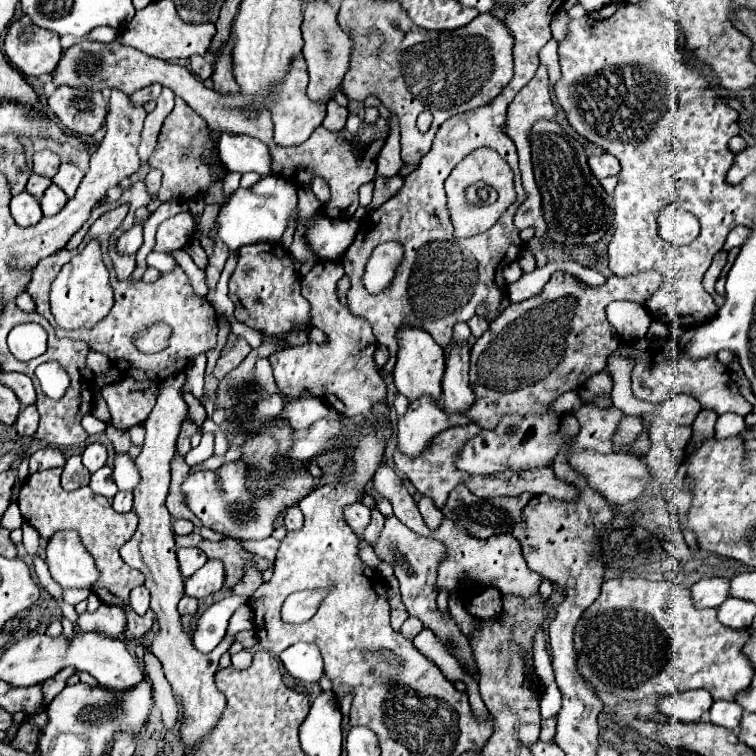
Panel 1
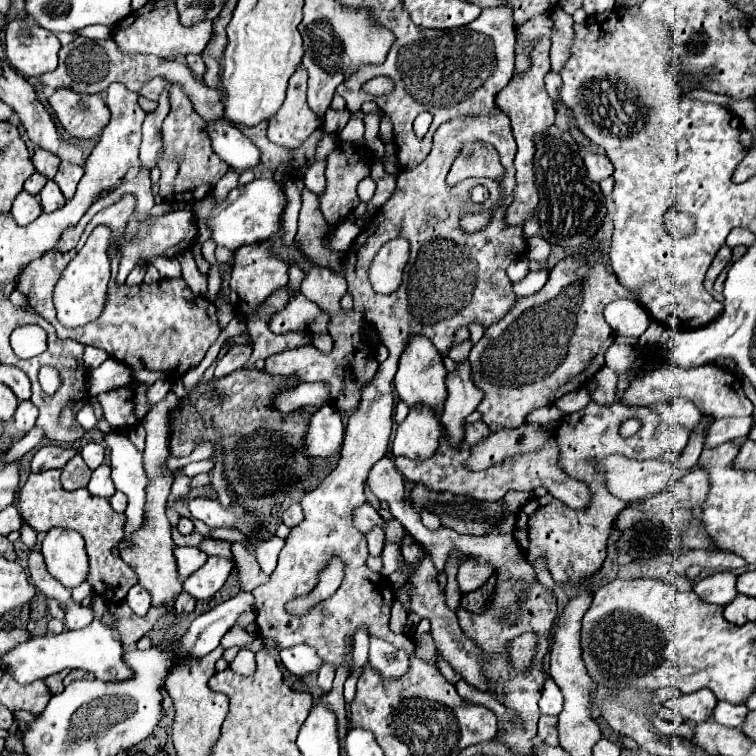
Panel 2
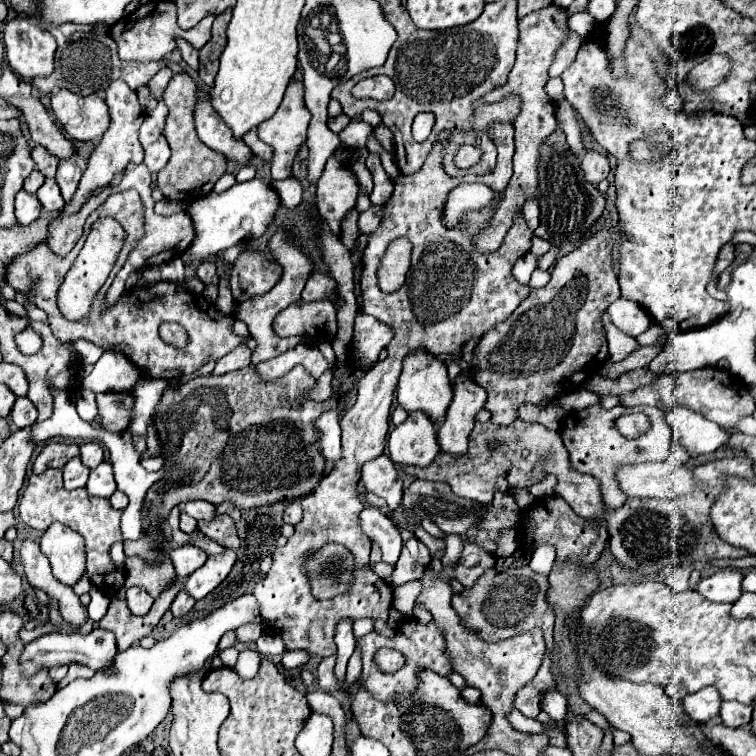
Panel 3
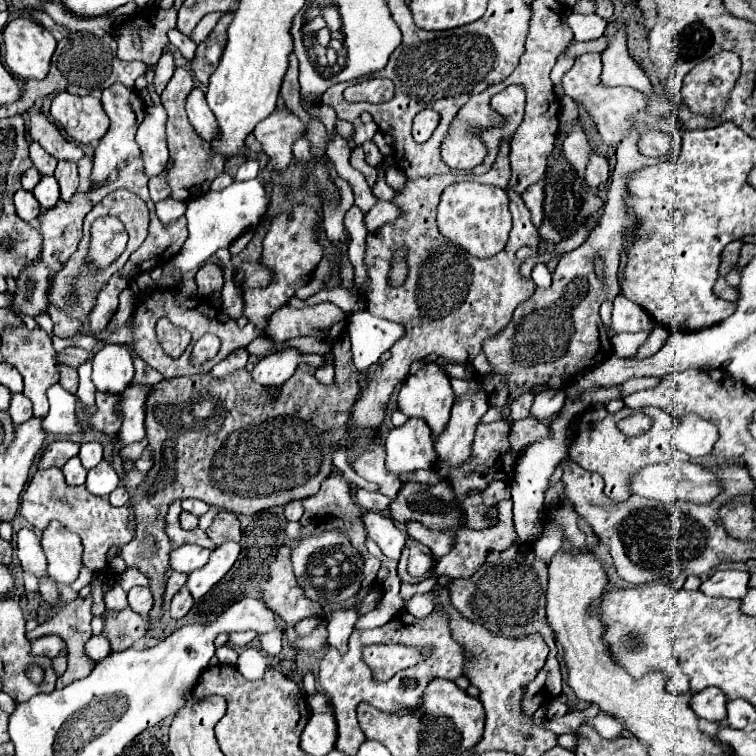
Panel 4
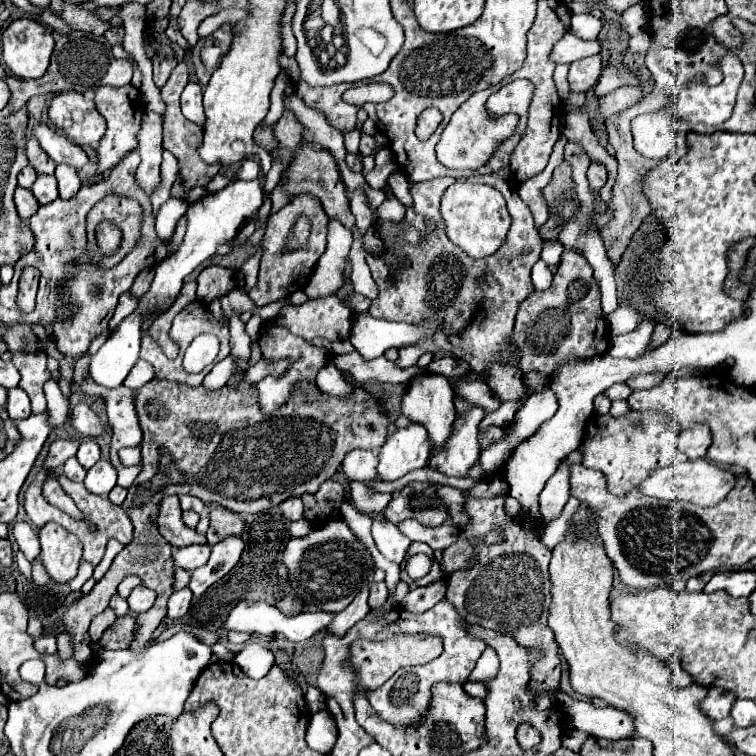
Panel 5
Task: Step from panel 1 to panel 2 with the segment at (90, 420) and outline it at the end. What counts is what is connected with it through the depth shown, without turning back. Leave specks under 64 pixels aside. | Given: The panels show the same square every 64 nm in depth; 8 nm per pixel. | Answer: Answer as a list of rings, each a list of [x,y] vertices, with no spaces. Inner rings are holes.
[[[84,406],[80,412],[78,412],[78,422],[84,426],[84,430],[94,430],[98,428],[98,420],[94,416],[94,410],[90,406]]]

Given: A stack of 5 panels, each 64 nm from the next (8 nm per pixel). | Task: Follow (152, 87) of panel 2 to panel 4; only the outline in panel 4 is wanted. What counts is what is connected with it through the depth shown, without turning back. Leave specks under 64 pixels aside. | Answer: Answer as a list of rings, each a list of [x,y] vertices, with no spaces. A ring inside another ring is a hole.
[[[164,52],[164,56],[158,60],[158,64],[156,64],[156,70],[154,70],[154,80],[152,80],[152,84],[154,84],[154,90],[156,90],[156,94],[162,94],[162,90],[166,88],[166,84],[170,82],[170,78],[172,78],[172,74],[174,74],[174,60],[172,60],[172,54],[170,52]]]

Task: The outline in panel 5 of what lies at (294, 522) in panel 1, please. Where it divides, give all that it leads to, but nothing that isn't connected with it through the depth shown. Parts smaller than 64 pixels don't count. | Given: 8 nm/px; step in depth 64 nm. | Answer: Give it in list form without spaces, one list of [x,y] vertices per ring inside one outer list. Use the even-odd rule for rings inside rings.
[[[300,498],[286,500],[284,504],[280,504],[280,510],[288,520],[300,520],[302,518],[302,500]]]

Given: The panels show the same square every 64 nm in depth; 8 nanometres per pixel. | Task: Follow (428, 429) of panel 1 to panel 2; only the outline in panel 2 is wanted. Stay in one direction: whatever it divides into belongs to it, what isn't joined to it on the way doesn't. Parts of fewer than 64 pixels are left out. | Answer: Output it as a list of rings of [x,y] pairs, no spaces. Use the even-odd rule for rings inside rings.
[[[422,404],[412,406],[404,422],[398,424],[396,438],[392,442],[394,456],[406,456],[410,460],[426,460],[436,452],[438,438],[444,432],[444,424],[438,414]]]

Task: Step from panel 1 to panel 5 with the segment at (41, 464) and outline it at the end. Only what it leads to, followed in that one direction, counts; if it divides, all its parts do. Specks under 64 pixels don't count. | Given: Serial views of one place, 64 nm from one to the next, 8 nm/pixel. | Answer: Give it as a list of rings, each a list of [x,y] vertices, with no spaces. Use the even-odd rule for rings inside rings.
[[[56,440],[56,442],[52,442],[48,456],[44,460],[44,468],[52,468],[52,470],[60,468],[68,458],[76,456],[78,446],[80,446],[80,442],[76,442],[76,440]]]

